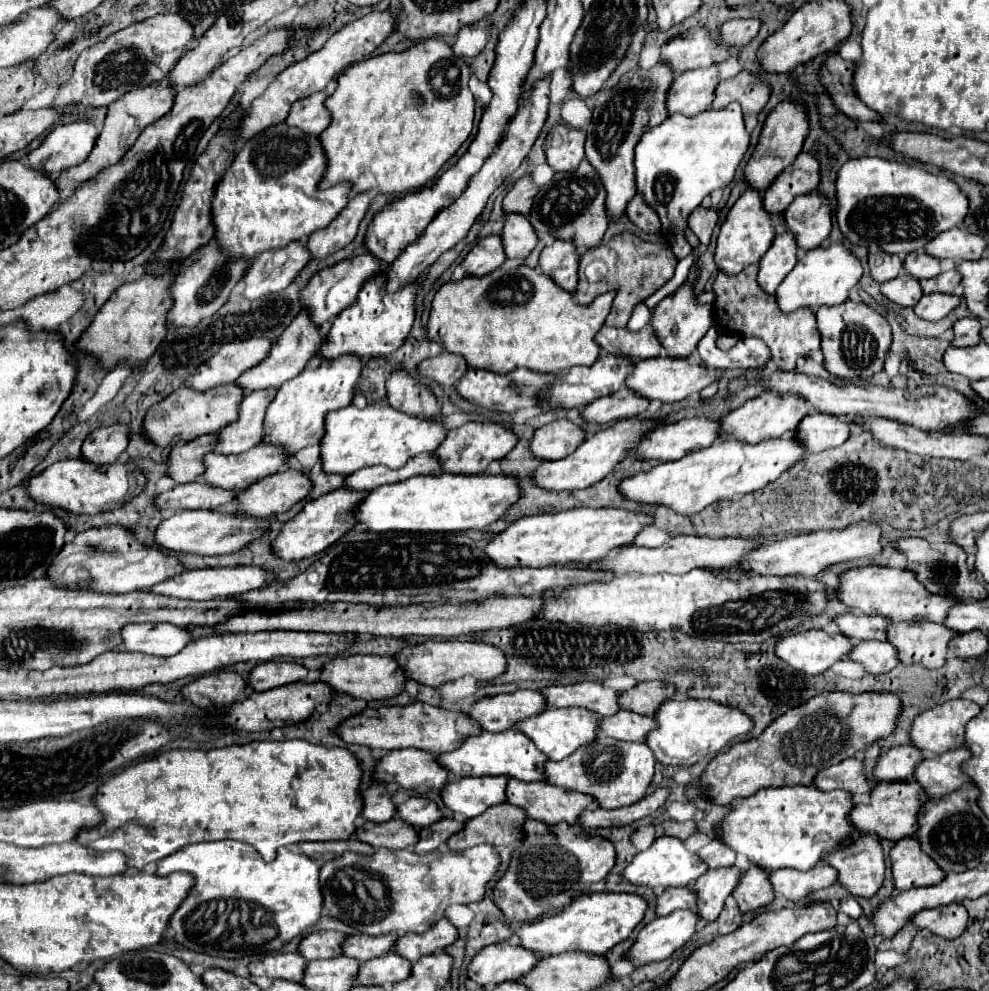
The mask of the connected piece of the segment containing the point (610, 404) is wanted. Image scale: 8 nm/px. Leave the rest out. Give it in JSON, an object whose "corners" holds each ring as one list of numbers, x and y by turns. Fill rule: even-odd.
{"corners":[[622,387,618,393,600,397,598,401,586,405,580,411,580,415,588,423,610,425,610,423,620,421,620,419,636,417,636,415,644,413,646,407,648,407,648,401,644,397,634,397,634,393,630,393,630,389]]}

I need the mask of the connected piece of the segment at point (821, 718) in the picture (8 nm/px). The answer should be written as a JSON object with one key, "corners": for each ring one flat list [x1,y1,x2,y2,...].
{"corners":[[828,691,816,695,778,717,760,737,736,743,726,753,716,755,702,775,702,785,706,795,720,805,730,805,736,797,750,797,764,787,812,785,822,769,854,757,874,741,892,735,900,713,902,701,898,693,870,691,852,695]]}

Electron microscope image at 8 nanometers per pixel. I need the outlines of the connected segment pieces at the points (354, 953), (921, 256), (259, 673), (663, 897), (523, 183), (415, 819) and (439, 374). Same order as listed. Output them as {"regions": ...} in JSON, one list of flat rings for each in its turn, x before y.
{"regions":[[[358,933,346,939,344,955,354,957,364,963,364,961,370,961,374,957,388,953,396,945,396,939,398,939,398,933,388,933,388,935,378,935,378,937]],[[918,251,918,253,910,253,904,259,902,271,912,275,912,277,918,277,918,279,930,279,930,277,940,273,940,265,938,265,938,259]],[[270,661,270,663,256,665,248,675,248,681,254,691,270,691,274,687,302,681,306,675,308,675,308,669,300,663]],[[668,887,658,895,658,915,668,915,676,909,696,909,696,893,686,887]],[[526,175,520,177,502,201,504,213,526,215,530,211,530,201,534,199,534,193,538,193,538,187,532,183,532,179]],[[410,797,406,803,398,805,398,817,416,829,424,829,424,827,440,821,444,815,432,799]],[[440,353,438,357,430,357,430,359,424,359,422,363,418,363,416,373,420,377,434,379,444,389,450,389,460,381,460,377,462,377,462,373,466,373,466,369,468,367,462,361,462,357,456,357,452,353]]]}

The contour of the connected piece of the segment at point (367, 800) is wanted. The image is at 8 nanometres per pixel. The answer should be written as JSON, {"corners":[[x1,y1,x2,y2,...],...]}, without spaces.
{"corners":[[376,783,370,789,362,791,362,797,364,797,362,811,364,821,384,823,396,815,396,803,392,801,392,793,386,789,384,783]]}

